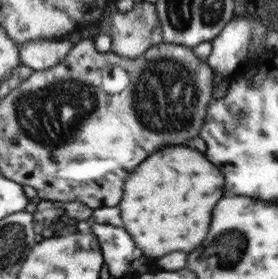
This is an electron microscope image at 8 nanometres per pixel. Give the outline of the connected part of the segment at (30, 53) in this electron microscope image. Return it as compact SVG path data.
M29 40L28 42L18 43L20 52L20 62L32 68L33 71L46 70L52 68L64 56L72 51L76 40Z

